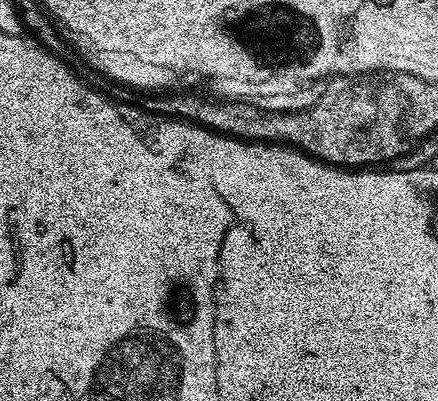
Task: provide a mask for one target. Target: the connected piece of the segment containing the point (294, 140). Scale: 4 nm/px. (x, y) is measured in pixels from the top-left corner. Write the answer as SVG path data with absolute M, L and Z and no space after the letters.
M373 73L356 76L341 76L330 81L329 86L306 110L264 110L253 102L224 102L221 98L208 98L205 94L184 94L178 88L161 88L150 93L145 106L153 114L166 114L169 120L184 120L196 124L210 132L222 136L232 136L258 144L284 144L296 148L311 158L320 158L330 166L342 168L373 168L378 164L392 163L394 158L402 158L418 140L397 130L399 106L395 94L389 90L373 90Z

